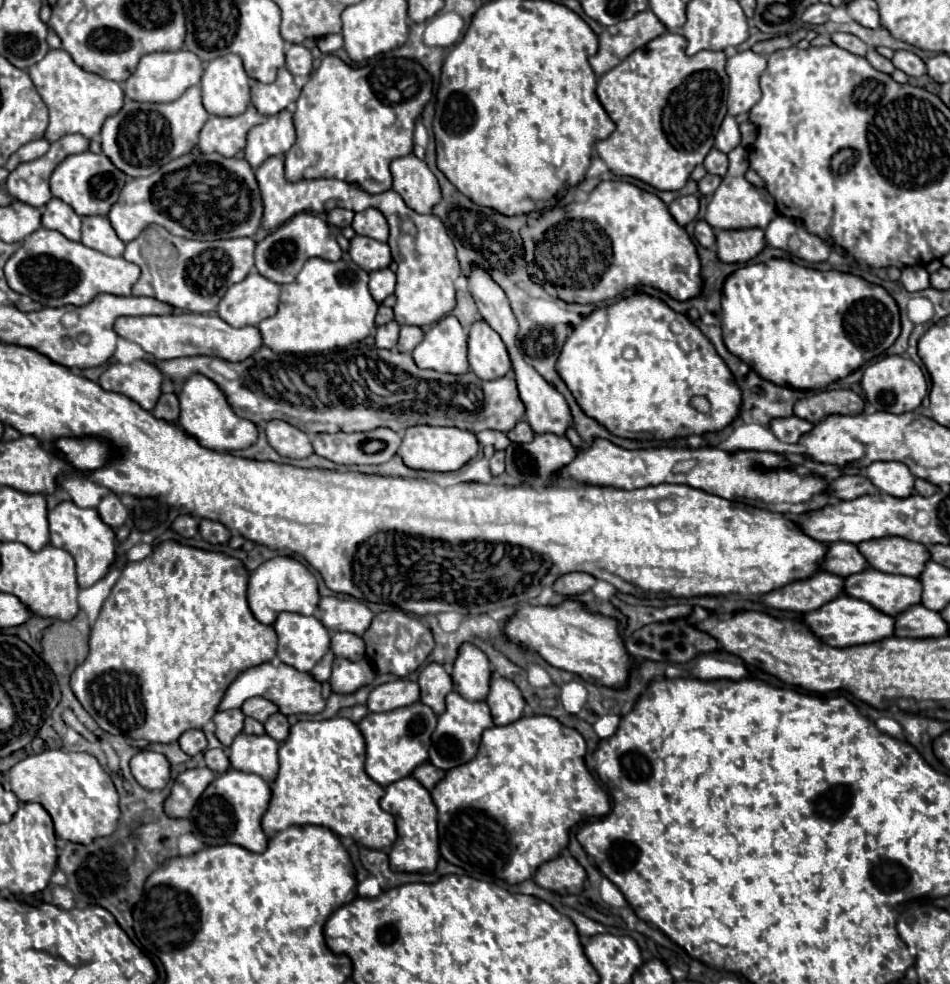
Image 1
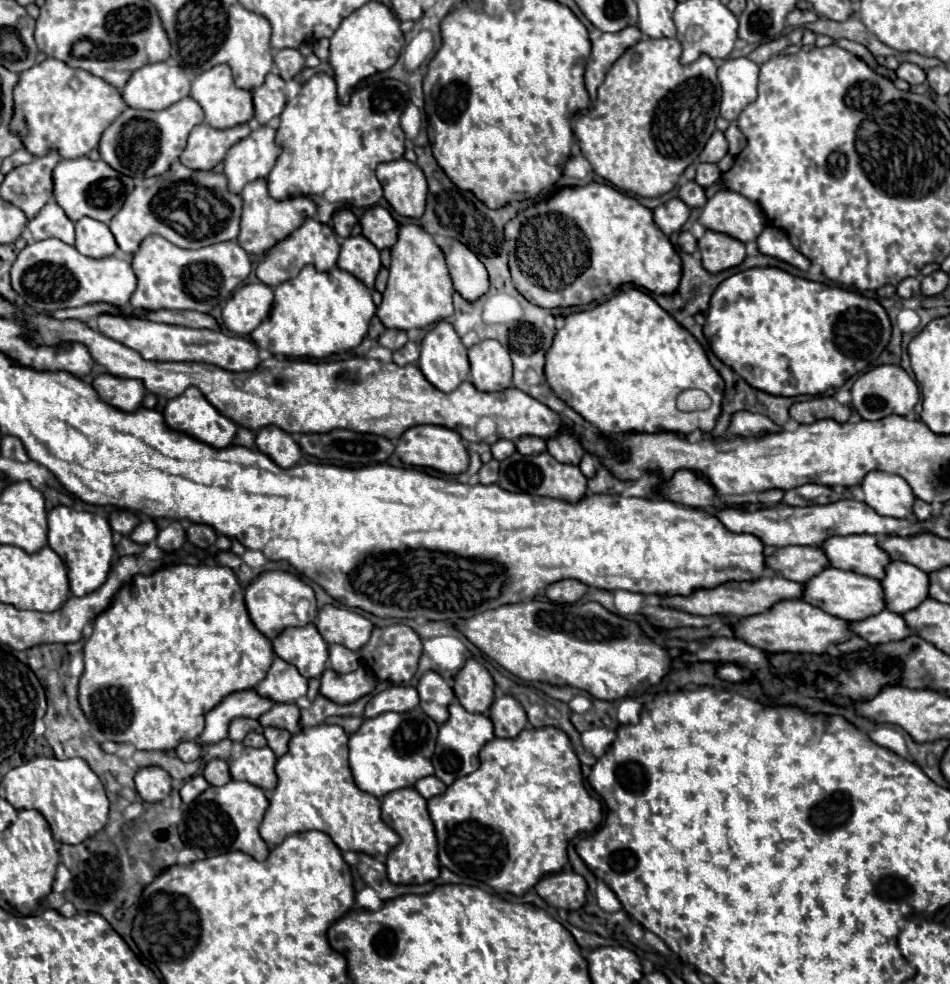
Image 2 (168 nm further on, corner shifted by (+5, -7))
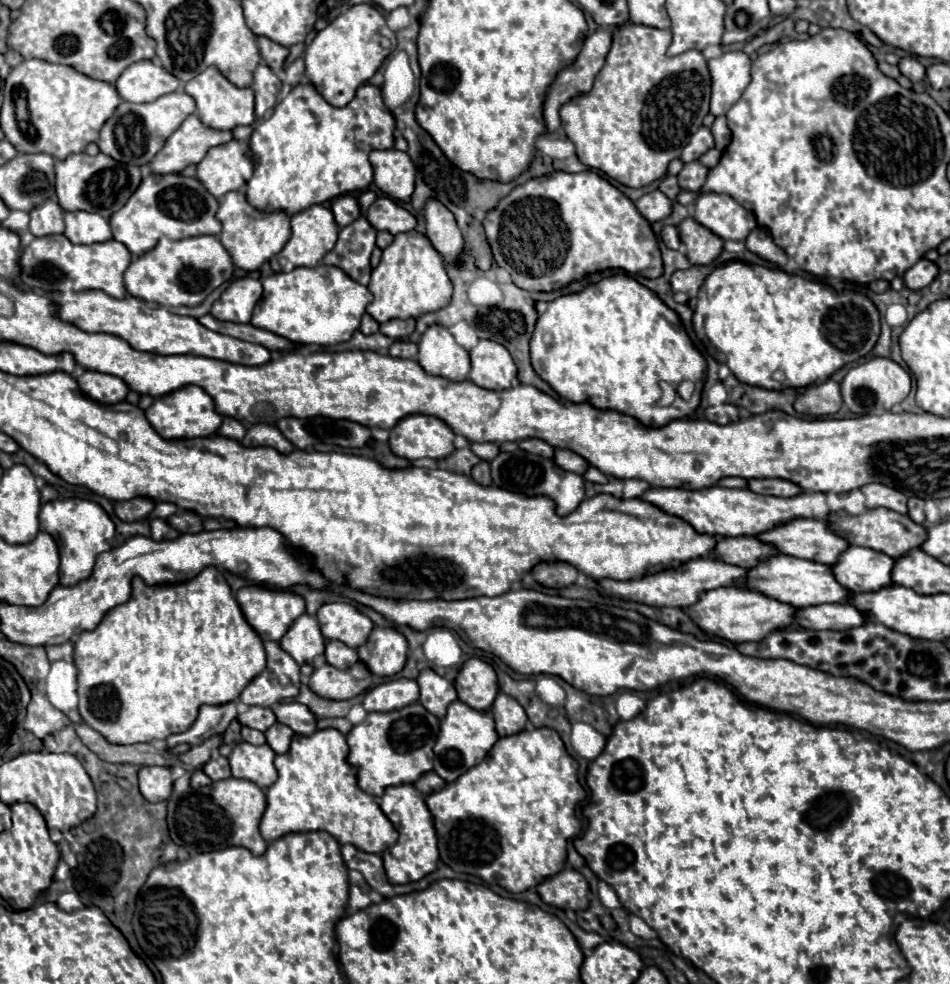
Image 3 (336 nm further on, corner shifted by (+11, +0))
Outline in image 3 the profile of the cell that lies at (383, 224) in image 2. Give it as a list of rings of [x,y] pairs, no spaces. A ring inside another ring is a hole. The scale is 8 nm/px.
[[[380,197],[374,205],[370,205],[366,219],[376,231],[388,231],[392,235],[412,231],[416,227],[416,219],[388,197]]]

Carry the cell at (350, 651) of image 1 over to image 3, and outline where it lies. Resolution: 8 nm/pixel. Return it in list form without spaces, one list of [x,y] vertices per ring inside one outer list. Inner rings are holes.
[[[328,641],[324,655],[326,655],[326,661],[336,669],[348,669],[358,661],[358,653],[346,647],[342,641]]]

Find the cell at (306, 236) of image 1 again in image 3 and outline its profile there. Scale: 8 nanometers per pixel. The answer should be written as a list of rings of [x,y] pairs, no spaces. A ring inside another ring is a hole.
[[[312,205],[296,215],[292,215],[292,223],[294,223],[292,237],[288,239],[284,249],[270,259],[270,267],[276,273],[292,271],[294,267],[316,267],[324,259],[324,255],[334,247],[336,237],[338,237],[338,225],[332,217],[332,211],[322,205]]]

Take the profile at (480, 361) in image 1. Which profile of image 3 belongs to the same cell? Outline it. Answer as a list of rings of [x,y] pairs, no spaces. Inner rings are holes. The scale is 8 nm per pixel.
[[[480,339],[474,349],[470,349],[472,371],[468,379],[484,389],[508,389],[516,381],[516,365],[500,343],[490,339]]]

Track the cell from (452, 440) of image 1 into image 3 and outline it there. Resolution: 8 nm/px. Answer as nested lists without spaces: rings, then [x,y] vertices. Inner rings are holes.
[[[404,417],[390,431],[390,449],[404,459],[444,459],[454,451],[454,433],[438,417]]]

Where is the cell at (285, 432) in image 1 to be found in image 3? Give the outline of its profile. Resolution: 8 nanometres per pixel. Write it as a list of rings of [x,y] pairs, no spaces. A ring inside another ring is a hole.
[[[260,423],[260,425],[252,425],[248,431],[246,431],[246,437],[242,439],[244,445],[248,447],[274,447],[278,453],[290,453],[294,451],[294,445],[282,435],[282,431],[274,425],[266,425],[266,423]]]

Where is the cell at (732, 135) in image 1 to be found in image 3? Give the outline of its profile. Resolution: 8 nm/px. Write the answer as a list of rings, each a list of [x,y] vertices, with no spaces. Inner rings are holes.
[[[700,127],[692,135],[690,143],[682,149],[682,161],[688,163],[688,161],[694,161],[694,159],[700,159],[712,147],[714,147],[714,135],[712,135],[710,127]]]

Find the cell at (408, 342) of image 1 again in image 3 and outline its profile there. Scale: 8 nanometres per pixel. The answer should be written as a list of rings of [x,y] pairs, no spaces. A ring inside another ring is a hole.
[[[394,341],[390,347],[390,355],[392,357],[402,357],[402,359],[414,359],[418,353],[416,343],[412,341]]]

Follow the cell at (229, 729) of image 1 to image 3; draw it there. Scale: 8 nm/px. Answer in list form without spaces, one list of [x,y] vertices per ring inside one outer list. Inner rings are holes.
[[[248,707],[244,713],[238,715],[238,723],[244,727],[266,731],[276,723],[276,715],[272,713],[272,709],[266,707]]]

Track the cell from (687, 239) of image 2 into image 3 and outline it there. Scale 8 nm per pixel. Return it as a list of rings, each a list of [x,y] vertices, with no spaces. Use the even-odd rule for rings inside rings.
[[[666,225],[662,229],[662,241],[666,243],[666,247],[678,249],[680,247],[680,233],[678,233],[678,229],[674,225]]]

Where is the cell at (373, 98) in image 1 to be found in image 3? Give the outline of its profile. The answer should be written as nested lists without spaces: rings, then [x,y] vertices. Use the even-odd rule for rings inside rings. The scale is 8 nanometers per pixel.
[[[298,83],[270,117],[256,125],[250,137],[250,155],[258,165],[248,181],[248,203],[266,213],[282,209],[294,215],[340,195],[368,189],[372,183],[368,155],[374,149],[392,149],[394,129],[394,115],[384,105],[382,91],[376,85],[360,85],[346,107],[334,107],[312,83]]]

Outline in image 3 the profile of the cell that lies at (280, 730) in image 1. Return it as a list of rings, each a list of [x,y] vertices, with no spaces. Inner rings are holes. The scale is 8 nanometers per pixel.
[[[274,723],[266,733],[266,743],[276,751],[276,753],[286,753],[288,751],[288,741],[292,739],[294,731],[288,729],[282,723]]]

